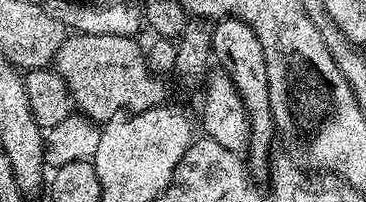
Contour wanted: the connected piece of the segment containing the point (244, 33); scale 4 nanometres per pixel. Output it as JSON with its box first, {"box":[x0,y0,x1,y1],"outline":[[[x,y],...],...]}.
{"box":[211,17,276,176],"outline":[[[227,17],[215,22],[211,49],[217,66],[228,73],[228,77],[236,85],[236,93],[240,93],[240,101],[244,101],[244,109],[248,109],[248,166],[255,176],[265,176],[269,172],[272,158],[270,146],[276,143],[276,128],[268,97],[268,65],[264,65],[264,45],[260,45],[260,37],[252,33],[252,25]]]}

